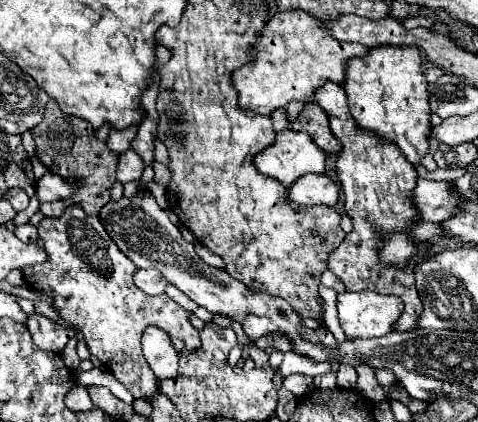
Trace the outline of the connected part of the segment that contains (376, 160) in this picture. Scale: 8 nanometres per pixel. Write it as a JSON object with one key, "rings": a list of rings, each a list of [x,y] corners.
{"rings":[[[325,83],[323,87],[319,87],[319,91],[315,91],[313,95],[313,101],[329,115],[331,131],[343,143],[337,161],[337,177],[345,191],[345,211],[349,217],[353,217],[355,227],[353,233],[349,233],[329,257],[329,269],[345,283],[347,291],[375,291],[397,295],[403,301],[405,311],[401,313],[401,319],[397,319],[395,329],[411,331],[415,329],[415,323],[423,313],[423,305],[413,281],[413,265],[427,257],[427,245],[419,243],[421,257],[411,261],[405,271],[379,263],[375,249],[379,243],[379,233],[405,231],[411,221],[419,219],[419,213],[411,203],[411,191],[417,181],[417,171],[407,161],[407,157],[403,157],[399,147],[395,147],[395,143],[387,143],[385,139],[379,139],[379,135],[371,135],[371,131],[359,131],[359,127],[355,127],[355,119],[351,119],[349,115],[345,89],[339,87],[339,83]]]}

